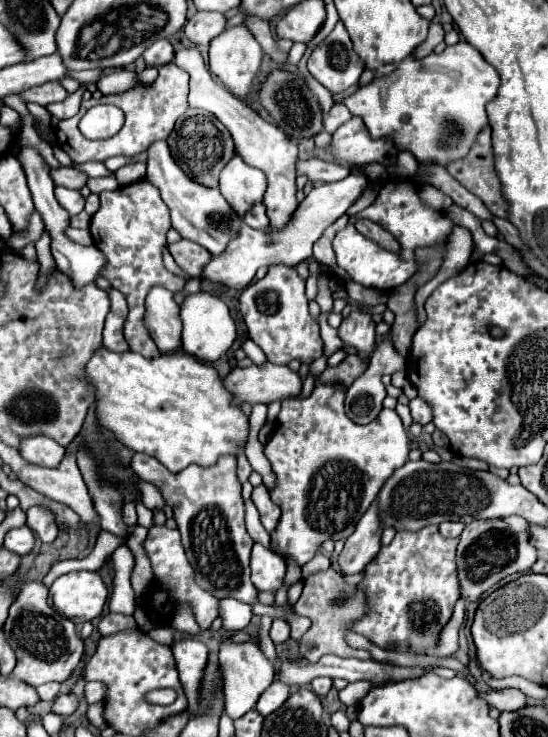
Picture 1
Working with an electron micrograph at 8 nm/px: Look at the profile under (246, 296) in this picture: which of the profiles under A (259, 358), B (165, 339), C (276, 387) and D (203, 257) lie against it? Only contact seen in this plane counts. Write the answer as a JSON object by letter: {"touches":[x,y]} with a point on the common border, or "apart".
{"A":{"touches":[259,348]},"B":"apart","C":{"touches":[275,363]},"D":"apart"}

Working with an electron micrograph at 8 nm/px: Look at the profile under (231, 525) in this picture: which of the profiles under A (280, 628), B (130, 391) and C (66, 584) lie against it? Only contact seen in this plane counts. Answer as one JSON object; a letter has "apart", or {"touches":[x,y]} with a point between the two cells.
{"A":{"touches":[286,623]},"B":{"touches":[186,466]},"C":"apart"}

